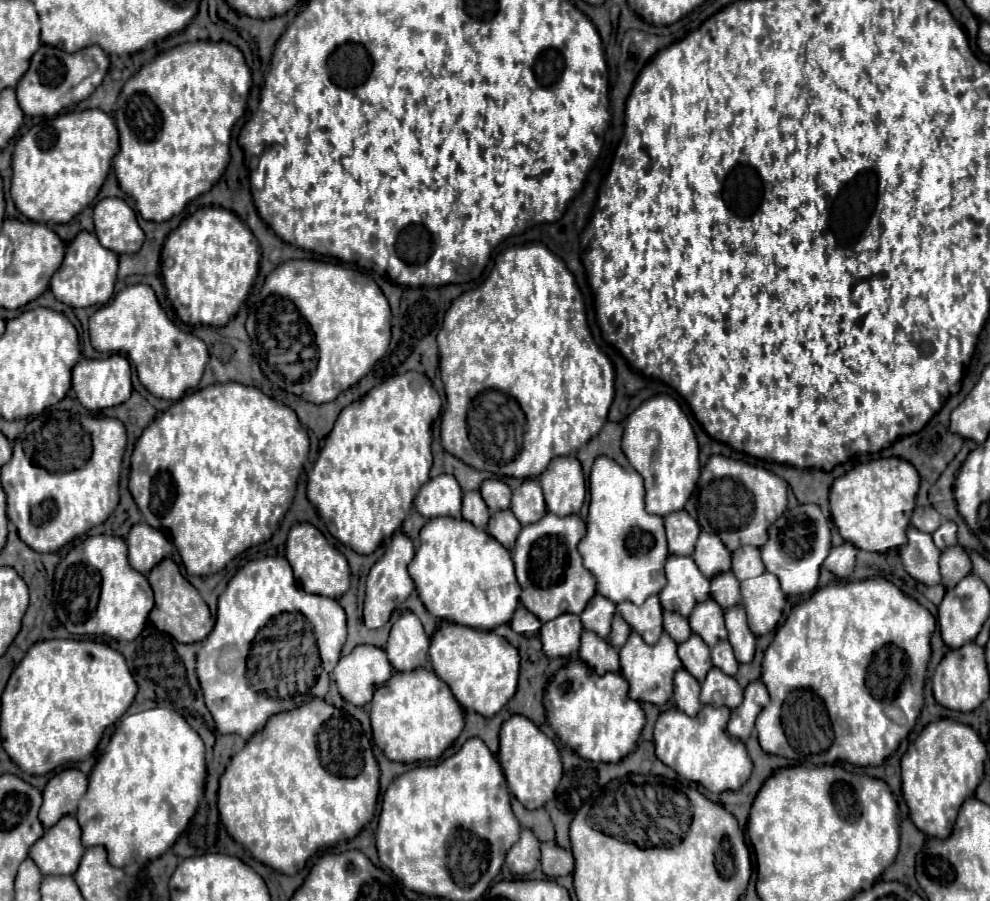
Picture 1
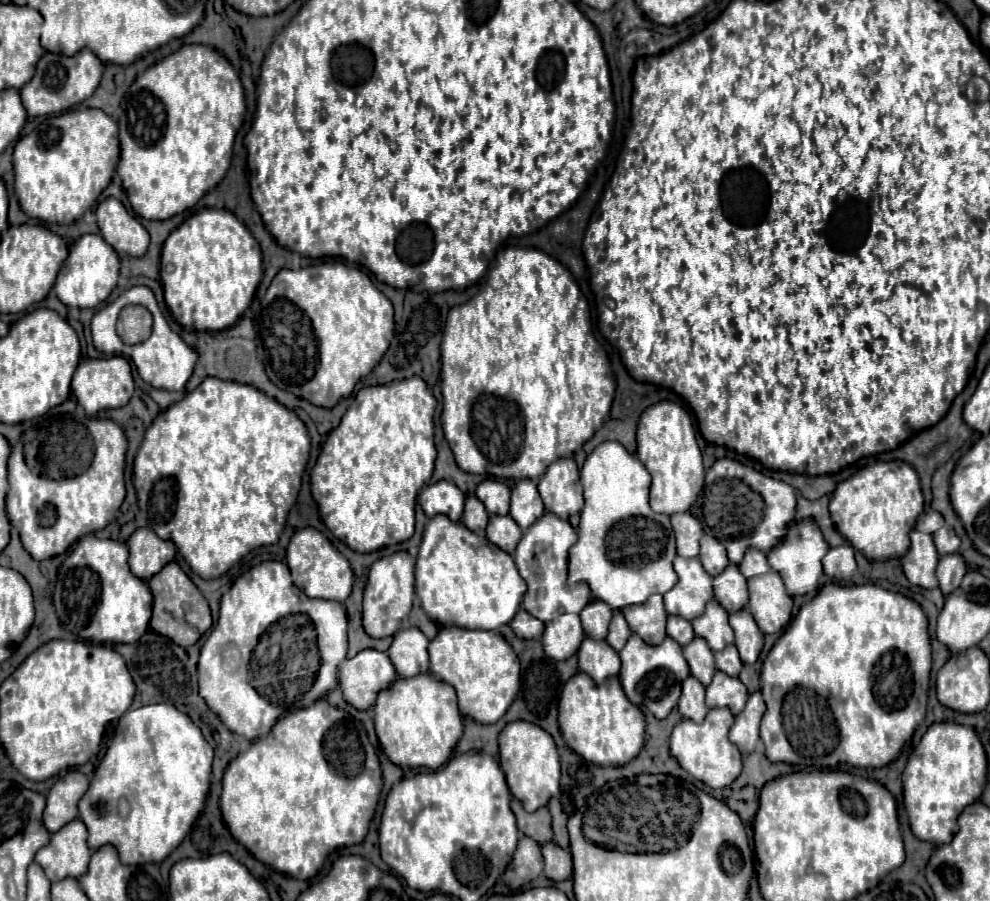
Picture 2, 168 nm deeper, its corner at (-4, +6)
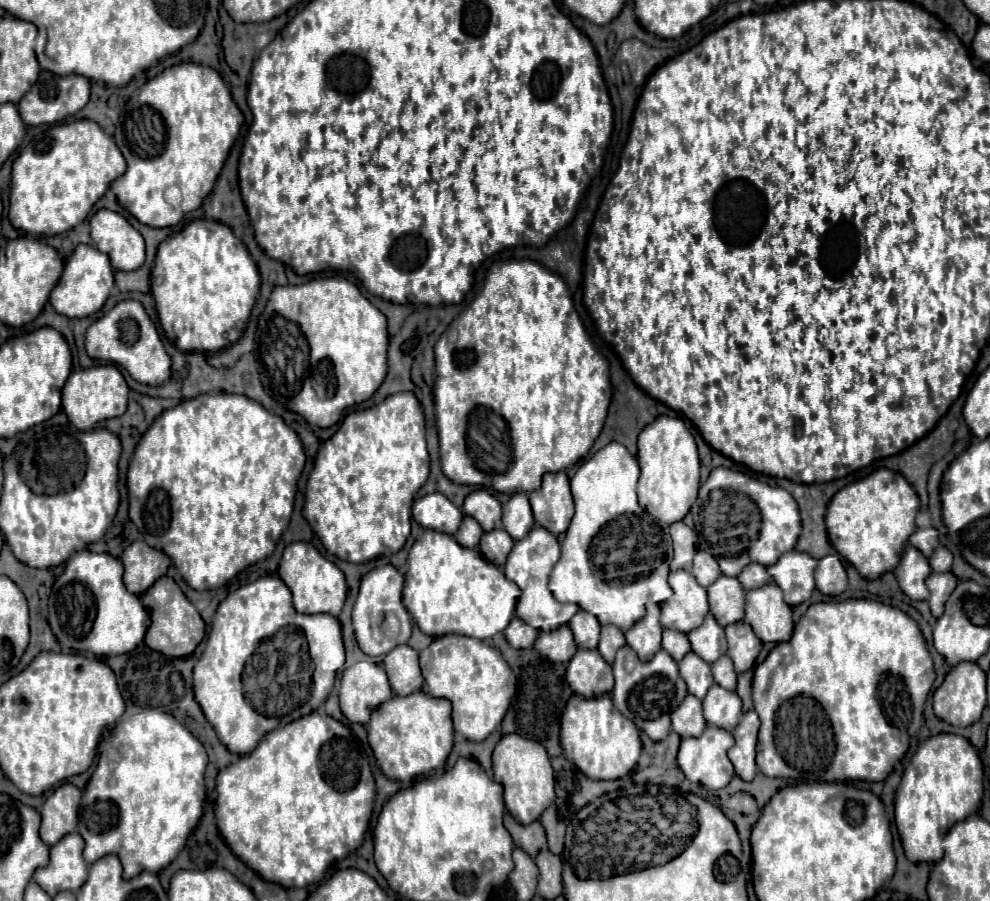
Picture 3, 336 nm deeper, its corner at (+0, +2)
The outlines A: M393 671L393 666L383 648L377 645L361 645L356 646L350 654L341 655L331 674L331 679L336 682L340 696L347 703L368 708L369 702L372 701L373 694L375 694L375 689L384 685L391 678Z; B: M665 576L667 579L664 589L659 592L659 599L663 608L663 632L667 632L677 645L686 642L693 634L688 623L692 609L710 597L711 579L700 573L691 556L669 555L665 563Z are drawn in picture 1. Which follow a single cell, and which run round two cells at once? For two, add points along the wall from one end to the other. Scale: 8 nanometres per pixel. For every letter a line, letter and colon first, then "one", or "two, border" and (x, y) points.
A: one
B: two, border (663, 611), (675, 610), (687, 618)

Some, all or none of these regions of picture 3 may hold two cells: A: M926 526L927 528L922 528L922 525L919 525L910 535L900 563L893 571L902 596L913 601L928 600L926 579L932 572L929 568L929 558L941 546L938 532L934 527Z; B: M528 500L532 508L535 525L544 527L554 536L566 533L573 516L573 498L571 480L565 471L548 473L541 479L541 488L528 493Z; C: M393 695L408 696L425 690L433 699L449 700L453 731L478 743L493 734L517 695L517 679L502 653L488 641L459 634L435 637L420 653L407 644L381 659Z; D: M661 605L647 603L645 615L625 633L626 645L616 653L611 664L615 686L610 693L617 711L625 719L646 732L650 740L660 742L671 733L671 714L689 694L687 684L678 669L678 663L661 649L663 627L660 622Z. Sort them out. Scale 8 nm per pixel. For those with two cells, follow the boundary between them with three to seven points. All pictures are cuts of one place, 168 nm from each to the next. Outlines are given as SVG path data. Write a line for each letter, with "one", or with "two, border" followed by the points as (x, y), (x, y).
A: two, border (908, 544), (915, 547), (928, 559)
B: one
C: two, border (419, 653), (418, 665), (423, 678), (424, 689)
D: two, border (626, 645), (642, 661), (652, 657), (660, 648)

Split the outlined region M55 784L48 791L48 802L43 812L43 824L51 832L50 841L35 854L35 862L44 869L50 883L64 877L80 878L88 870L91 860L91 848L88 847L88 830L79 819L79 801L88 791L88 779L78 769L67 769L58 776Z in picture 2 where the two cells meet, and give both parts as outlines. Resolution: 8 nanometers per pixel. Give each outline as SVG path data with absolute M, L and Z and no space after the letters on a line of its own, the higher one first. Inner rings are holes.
M67 769L57 779L47 793L48 802L43 812L43 824L51 833L79 818L79 801L88 791L89 778L78 769Z
M81 819L68 822L35 854L35 862L44 869L50 883L64 877L80 878L88 870L91 848L87 843L88 830Z

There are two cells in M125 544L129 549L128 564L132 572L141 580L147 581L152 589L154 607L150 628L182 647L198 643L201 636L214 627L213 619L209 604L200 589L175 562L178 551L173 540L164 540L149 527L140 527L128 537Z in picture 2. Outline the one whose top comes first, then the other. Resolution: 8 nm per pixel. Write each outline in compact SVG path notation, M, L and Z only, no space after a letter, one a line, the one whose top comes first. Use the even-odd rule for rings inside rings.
M140 527L125 543L129 549L128 564L135 576L149 581L166 564L175 561L178 553L173 540L164 540L149 527Z
M172 561L157 572L147 581L153 594L153 614L150 620L150 628L161 636L171 638L175 644L182 647L192 646L198 643L205 632L214 627L208 602L200 589L194 585L178 562Z

